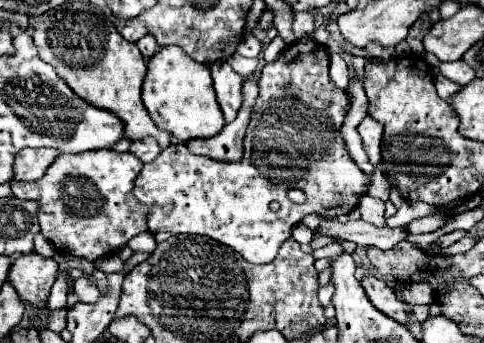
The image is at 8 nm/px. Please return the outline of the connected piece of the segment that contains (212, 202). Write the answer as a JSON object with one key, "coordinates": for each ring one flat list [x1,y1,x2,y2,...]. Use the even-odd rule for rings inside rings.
{"coordinates":[[304,38,288,46,276,62,264,66,258,82,260,94,252,106,252,116,244,138,244,156,240,162,216,162,204,156,194,156,184,144,170,144,170,148,164,148,154,162,144,164,134,186,134,196,150,206,148,230,152,234,202,234,234,248,250,264,268,264,276,258,282,242,292,236,292,228,298,226,306,214,318,214,322,218,350,214,358,206,358,200,368,192,372,176,364,174,356,166,342,140,340,128,350,108,350,100,344,90,332,84,328,64,328,52,322,48,320,58,318,44,314,40,310,40,308,52,308,38],[284,54,298,56,294,60,286,60],[316,148,328,148,328,152,316,154],[292,188,298,188,306,194,304,204,290,202,286,192],[270,202,280,204,278,212,270,210]]}

